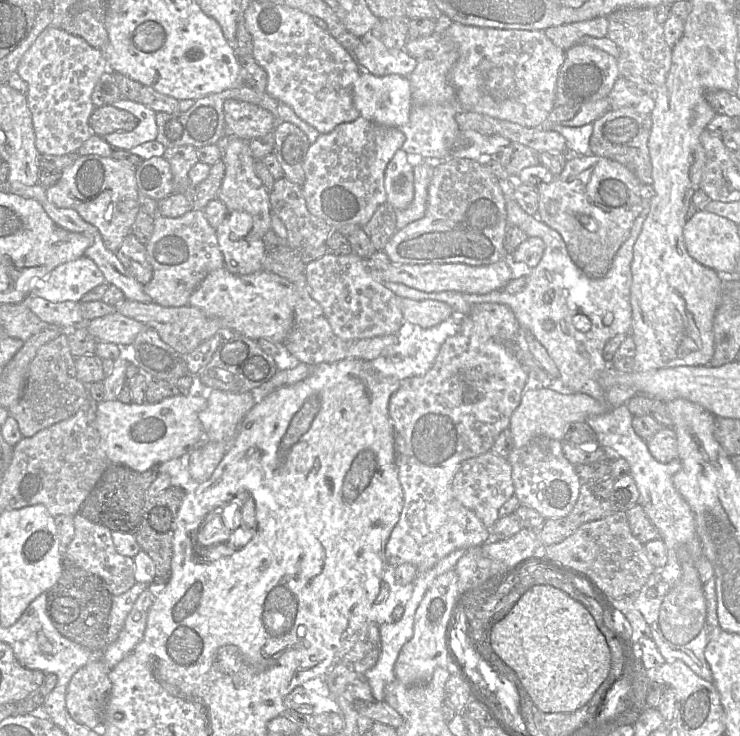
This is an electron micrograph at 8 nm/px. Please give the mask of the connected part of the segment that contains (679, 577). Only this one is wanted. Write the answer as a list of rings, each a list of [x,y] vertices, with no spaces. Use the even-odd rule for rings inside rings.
[[[626,405],[588,418],[585,422],[593,429],[610,458],[624,458],[630,466],[639,491],[638,503],[660,533],[667,548],[667,563],[654,568],[647,582],[633,596],[635,607],[642,613],[651,638],[666,662],[682,660],[695,674],[712,682],[713,676],[704,650],[717,632],[721,631],[717,614],[715,575],[711,563],[704,556],[696,532],[694,515],[684,498],[675,489],[672,477],[681,468],[679,459],[660,463],[650,453],[647,441],[635,432],[633,415]]]

